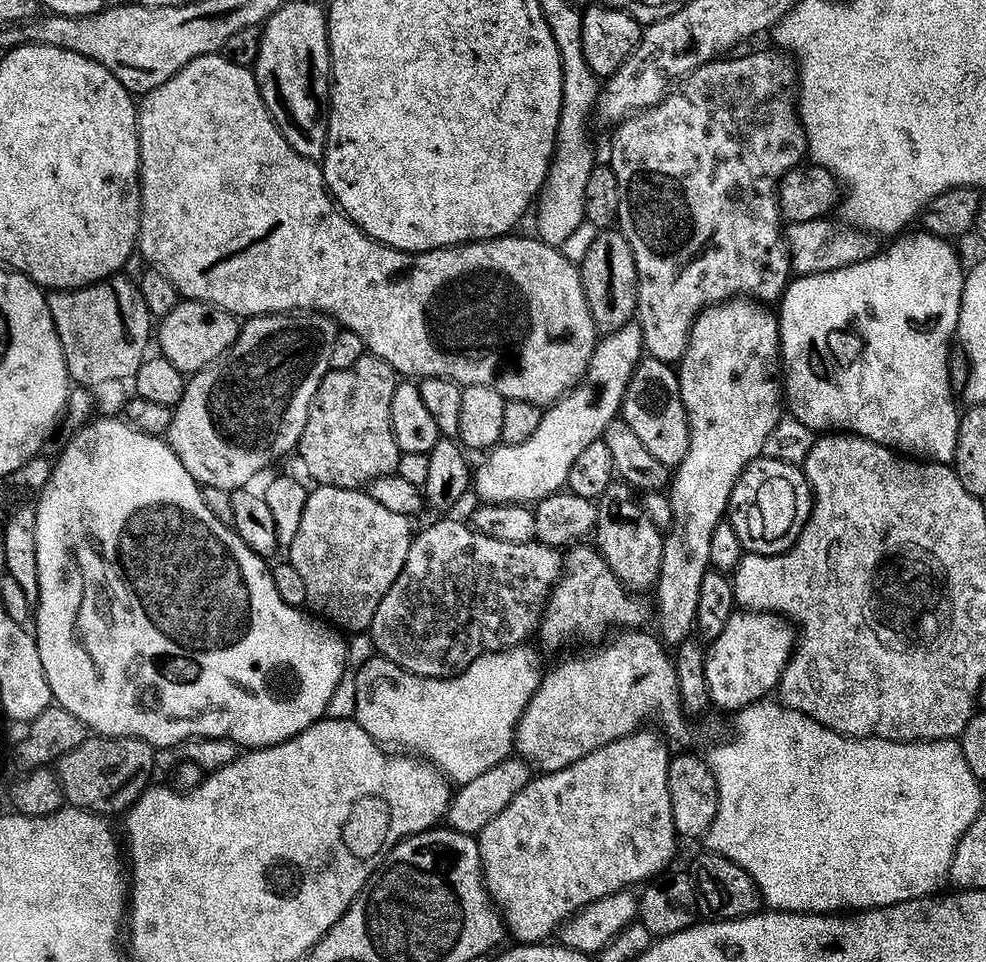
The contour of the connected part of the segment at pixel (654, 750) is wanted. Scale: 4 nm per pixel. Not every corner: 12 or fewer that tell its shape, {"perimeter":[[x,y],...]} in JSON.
{"perimeter":[[659,731],[533,779],[478,839],[520,944],[678,841]]}

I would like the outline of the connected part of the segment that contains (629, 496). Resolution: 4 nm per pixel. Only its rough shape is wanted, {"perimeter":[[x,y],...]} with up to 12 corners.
{"perimeter":[[624,482],[598,501],[594,544],[625,584],[660,580],[665,533]]}

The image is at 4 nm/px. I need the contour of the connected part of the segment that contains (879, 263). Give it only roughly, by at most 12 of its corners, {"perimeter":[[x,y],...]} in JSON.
{"perimeter":[[901,235],[789,283],[791,415],[951,465],[966,267]]}

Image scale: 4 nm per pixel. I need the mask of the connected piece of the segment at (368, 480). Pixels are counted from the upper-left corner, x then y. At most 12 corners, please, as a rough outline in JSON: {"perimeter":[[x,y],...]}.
{"perimeter":[[328,373],[298,456],[320,486],[397,475],[398,373]]}

